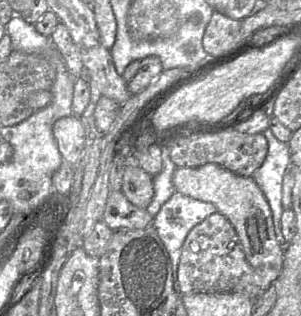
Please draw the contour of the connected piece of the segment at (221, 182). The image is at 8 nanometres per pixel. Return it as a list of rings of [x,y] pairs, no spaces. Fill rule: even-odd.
[[[208,163],[195,168],[176,168],[173,173],[175,190],[212,203],[233,226],[245,257],[259,279],[259,295],[274,283],[282,270],[284,246],[276,238],[268,202],[252,176],[240,176],[217,164]]]

